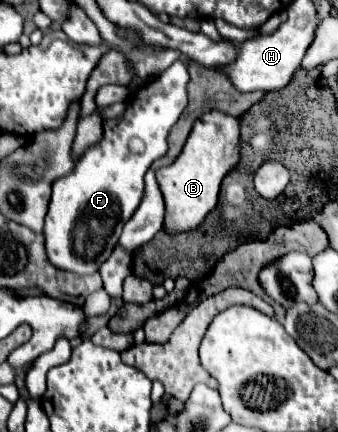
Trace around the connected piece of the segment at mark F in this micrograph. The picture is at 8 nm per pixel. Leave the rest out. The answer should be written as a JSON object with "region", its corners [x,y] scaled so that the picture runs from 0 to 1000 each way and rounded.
{"region":[[[541,139],[512,144],[453,194],[411,204],[358,269],[305,278],[305,315],[222,375],[210,403],[163,417],[133,505],[133,569],[145,602],[222,634],[269,634],[322,597],[358,528],[423,458],[423,407],[494,352],[494,310],[553,245],[559,167]]]}

